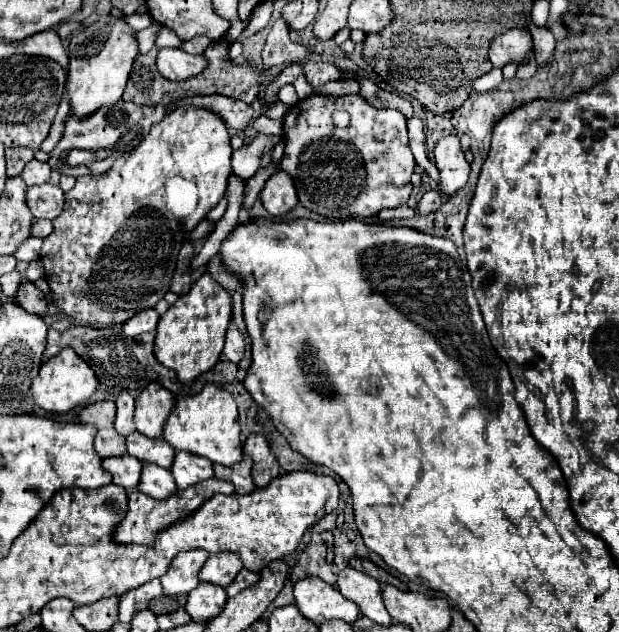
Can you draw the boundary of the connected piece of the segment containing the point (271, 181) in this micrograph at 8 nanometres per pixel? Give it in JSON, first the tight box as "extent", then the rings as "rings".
{"extent":[259,169,297,217],"rings":[[[277,169],[265,183],[265,187],[259,193],[259,199],[263,203],[263,207],[273,215],[273,217],[281,217],[287,211],[291,211],[297,205],[297,191],[293,185],[293,179]]]}

